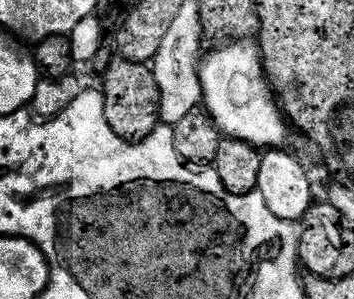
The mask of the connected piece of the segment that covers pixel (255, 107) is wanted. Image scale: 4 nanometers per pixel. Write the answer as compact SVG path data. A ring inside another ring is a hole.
M223 44L202 59L199 79L203 85L206 113L226 137L247 142L256 148L279 148L287 138L288 123L271 93L267 75L263 73L263 58L255 44Z

